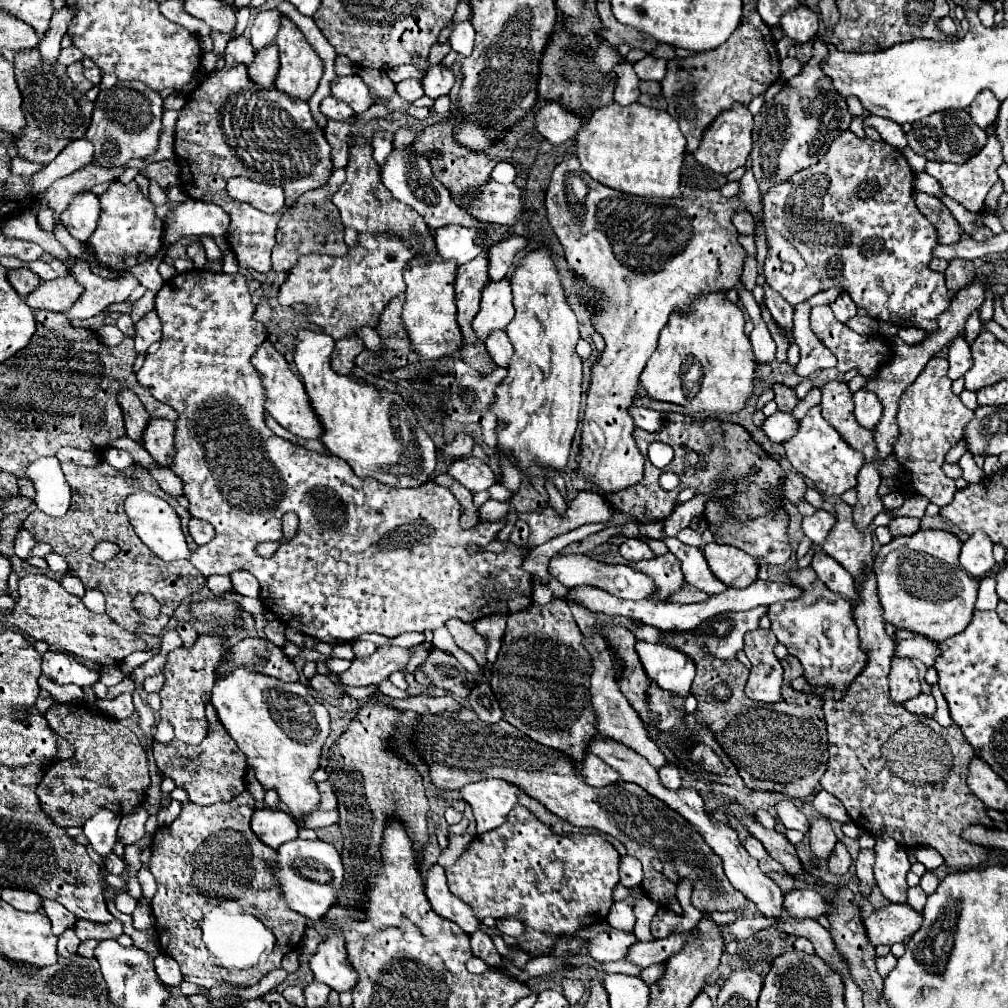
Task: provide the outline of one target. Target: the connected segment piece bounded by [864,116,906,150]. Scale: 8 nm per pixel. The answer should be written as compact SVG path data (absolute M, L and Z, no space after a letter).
M868 116L866 120L864 120L864 128L866 126L870 126L870 128L876 128L878 132L880 132L880 136L882 136L882 140L884 142L888 142L890 146L894 146L894 148L902 148L902 146L906 146L906 134L902 132L902 128L898 126L898 124L894 124L892 120L882 120L882 118L878 118L878 116Z

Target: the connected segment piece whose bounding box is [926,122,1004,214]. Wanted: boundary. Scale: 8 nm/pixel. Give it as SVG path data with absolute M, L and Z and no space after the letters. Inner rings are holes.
M996 122L990 124L988 128L984 128L988 142L984 144L984 148L972 156L970 160L966 160L964 164L950 164L950 162L926 162L926 174L930 174L932 178L936 178L944 190L946 196L954 198L958 204L962 204L968 212L980 214L984 210L984 198L988 194L988 190L998 182L998 166L1004 164L1004 154L1002 154L1002 144L996 138Z

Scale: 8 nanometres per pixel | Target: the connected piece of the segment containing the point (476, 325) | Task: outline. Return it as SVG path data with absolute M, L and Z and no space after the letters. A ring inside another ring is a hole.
M508 280L490 282L482 290L480 300L480 312L476 314L472 328L480 340L486 340L486 336L498 328L504 330L506 324L514 318L514 306L512 306L512 290Z

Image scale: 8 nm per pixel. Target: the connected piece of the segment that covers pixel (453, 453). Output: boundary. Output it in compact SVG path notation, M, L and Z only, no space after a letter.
M460 434L452 440L452 444L446 444L438 450L440 456L446 456L446 458L452 458L452 460L458 460L458 458L466 458L472 454L472 448L474 448L474 442L468 434Z

